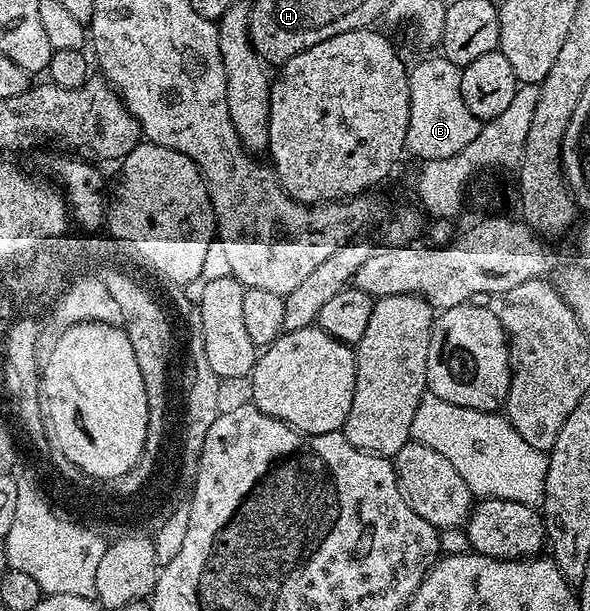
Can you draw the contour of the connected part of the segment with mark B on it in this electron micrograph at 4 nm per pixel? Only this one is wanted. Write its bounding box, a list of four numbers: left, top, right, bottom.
[406,54,483,161]

